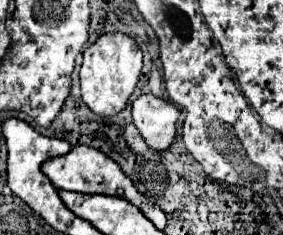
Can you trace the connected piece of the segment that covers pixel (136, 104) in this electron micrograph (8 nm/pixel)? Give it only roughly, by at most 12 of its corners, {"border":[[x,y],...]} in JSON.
{"border":[[151,93],[133,101],[145,143],[167,149],[181,109]]}

